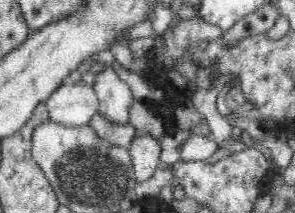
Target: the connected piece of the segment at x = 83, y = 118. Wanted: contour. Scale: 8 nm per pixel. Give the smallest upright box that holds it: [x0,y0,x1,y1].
[45,79,98,126]

